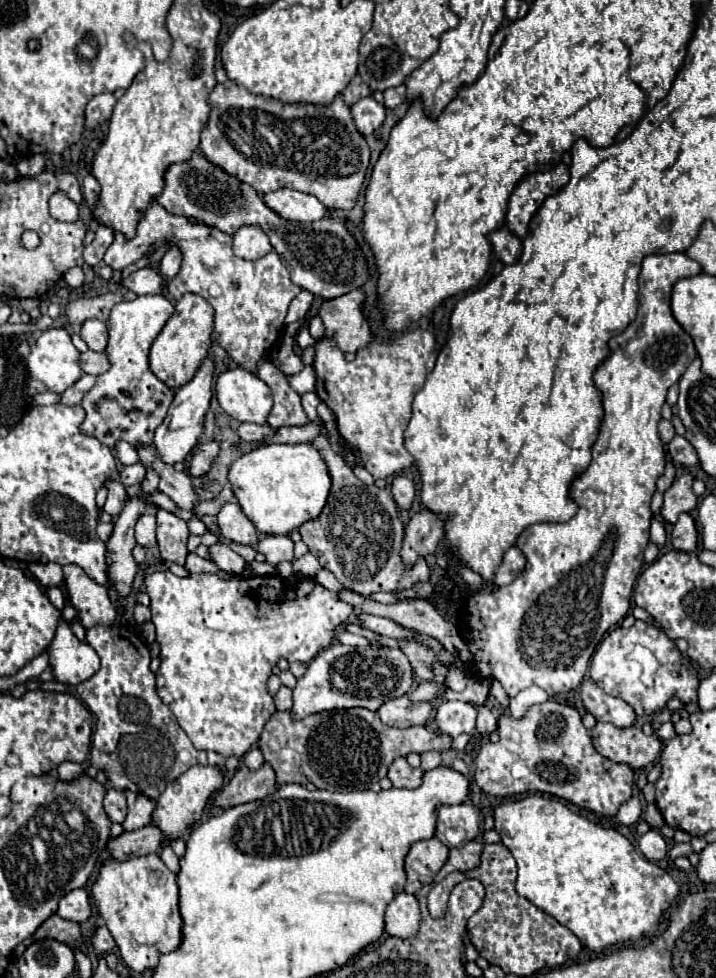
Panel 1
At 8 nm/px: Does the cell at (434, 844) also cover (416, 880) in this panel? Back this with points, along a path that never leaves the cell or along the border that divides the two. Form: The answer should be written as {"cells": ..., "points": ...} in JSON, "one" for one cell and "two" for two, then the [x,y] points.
{"cells":"one","points":[[429,857],[412,856],[411,873]]}

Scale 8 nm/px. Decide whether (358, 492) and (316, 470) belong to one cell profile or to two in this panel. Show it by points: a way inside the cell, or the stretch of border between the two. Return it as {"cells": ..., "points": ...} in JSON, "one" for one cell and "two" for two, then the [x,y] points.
{"cells":"two","points":[[318,516],[321,514],[328,499],[331,477],[329,477],[327,464],[321,452],[315,449],[312,444]]}

